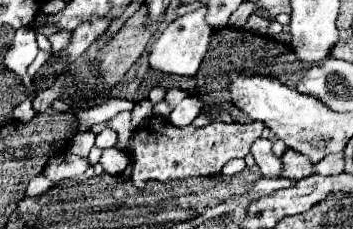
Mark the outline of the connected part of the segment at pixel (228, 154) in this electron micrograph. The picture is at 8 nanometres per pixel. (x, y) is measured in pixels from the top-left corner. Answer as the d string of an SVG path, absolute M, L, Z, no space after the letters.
M151 116L143 120L131 134L125 152L131 158L133 170L131 170L131 182L139 190L145 186L147 180L159 180L159 182L171 182L171 180L185 180L191 176L215 176L221 172L221 168L233 160L233 158L245 158L251 150L251 144L261 138L263 132L261 122L209 122L203 128L197 126L183 126L177 128L169 120Z

